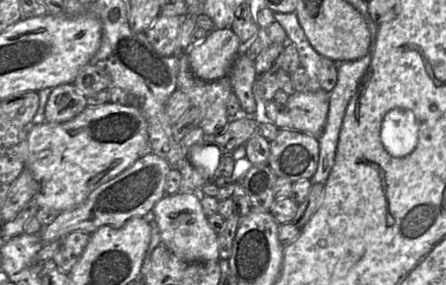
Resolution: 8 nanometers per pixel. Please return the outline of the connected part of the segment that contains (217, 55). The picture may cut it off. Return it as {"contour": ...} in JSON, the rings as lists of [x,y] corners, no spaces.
{"contour":[[[230,28],[215,29],[210,32],[207,38],[192,46],[186,53],[188,64],[192,73],[204,81],[219,80],[228,73],[236,57],[242,52],[243,45],[240,43],[236,34]]]}

